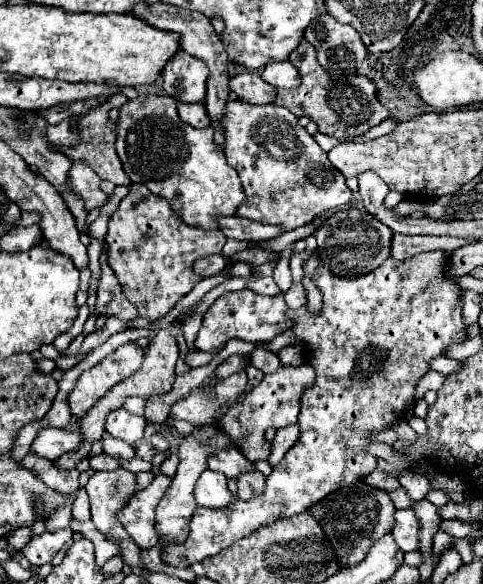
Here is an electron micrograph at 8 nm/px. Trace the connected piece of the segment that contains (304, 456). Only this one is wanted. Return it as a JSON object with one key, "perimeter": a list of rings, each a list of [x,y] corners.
{"perimeter":[[[426,252],[406,262],[386,260],[378,270],[358,278],[336,278],[324,266],[316,270],[314,282],[324,296],[322,312],[312,316],[306,306],[288,310],[288,316],[294,320],[294,334],[308,348],[312,356],[310,364],[316,370],[316,384],[306,390],[302,398],[298,442],[286,452],[282,462],[272,468],[262,496],[248,502],[236,500],[236,504],[226,510],[196,508],[190,522],[190,540],[186,540],[186,544],[166,548],[166,560],[162,560],[164,564],[190,568],[192,564],[232,546],[236,540],[248,536],[262,524],[306,512],[330,492],[364,480],[376,468],[376,458],[364,450],[370,444],[368,436],[390,428],[402,418],[404,410],[412,404],[418,380],[428,372],[428,362],[440,356],[444,346],[466,340],[466,328],[462,324],[462,290],[456,286],[456,280],[450,280],[444,274],[444,256],[444,252]]]}

